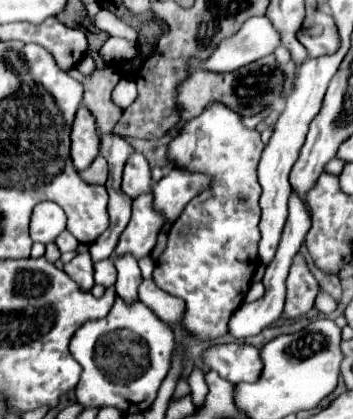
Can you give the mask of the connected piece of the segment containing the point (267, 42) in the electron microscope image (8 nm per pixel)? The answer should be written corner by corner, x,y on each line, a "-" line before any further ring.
266,16
260,18
250,18
244,22
244,26
232,34
230,38
224,38
218,48
206,58
190,58
186,62
186,72
196,72
196,70
204,70
204,72
216,72
216,74
226,74
226,72
234,72
238,68
244,68
246,64
252,64
254,60
260,60
268,54
272,54
276,48
280,46
278,40
278,32
274,32
274,26
270,24
270,20
266,20

